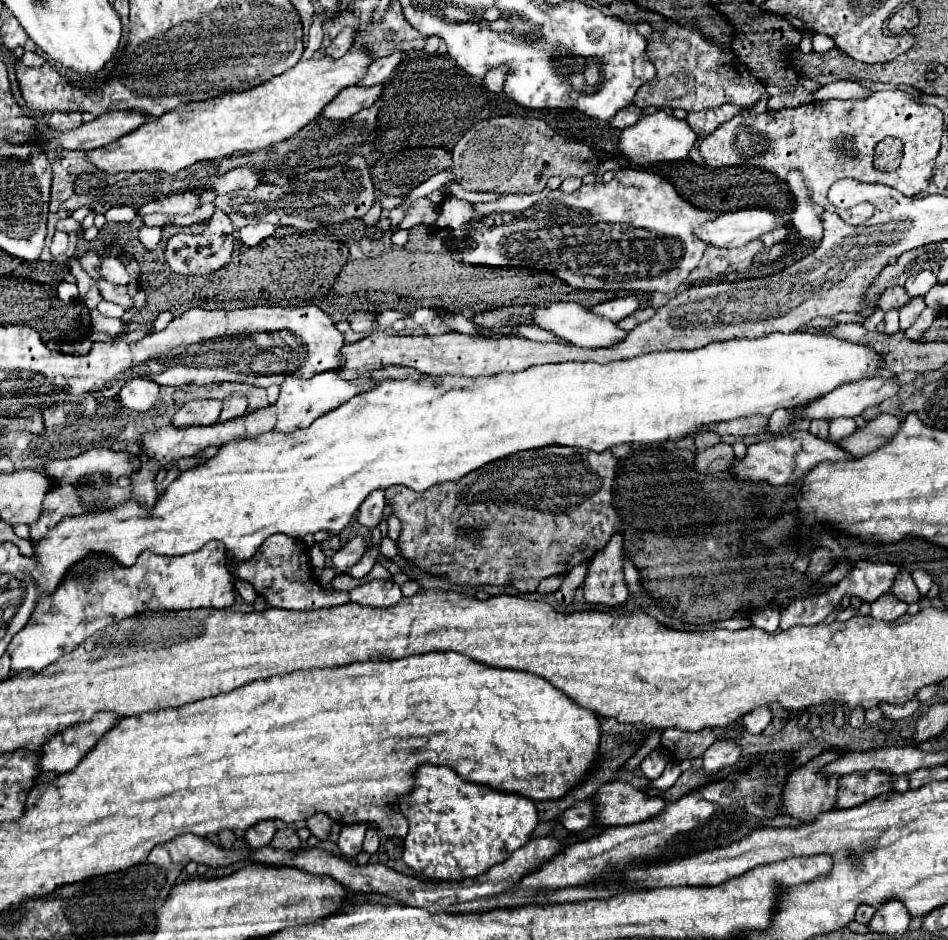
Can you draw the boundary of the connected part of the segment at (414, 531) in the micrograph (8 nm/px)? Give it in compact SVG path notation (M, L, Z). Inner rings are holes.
M548 445L548 447L540 447L540 449L528 449L528 451L520 451L514 455L508 455L504 459L498 459L494 463L484 465L482 469L476 469L472 473L468 473L466 477L462 477L460 481L446 481L446 483L438 483L422 493L416 493L404 485L396 485L386 489L386 501L392 505L392 513L400 519L402 523L402 533L398 539L398 547L400 553L404 557L408 557L410 561L414 561L422 571L432 573L432 575L446 575L450 581L458 583L458 585L514 585L518 591L536 591L538 583L544 577L550 575L558 575L558 573L568 573L570 567L578 565L578 563L588 563L590 557L602 549L602 545L606 545L606 541L620 531L620 521L618 515L612 507L612 487L614 487L614 477L618 471L618 457L612 455L612 451L602 451L602 453L594 453L590 449L570 449L564 445ZM468 527L476 527L480 529L482 539L480 541L470 541L468 537L458 539L456 537L456 529L468 529Z

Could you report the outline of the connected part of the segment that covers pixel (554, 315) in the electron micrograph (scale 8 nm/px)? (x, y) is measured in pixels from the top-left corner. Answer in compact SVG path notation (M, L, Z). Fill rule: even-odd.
M546 303L546 305L536 305L534 311L534 325L548 329L556 333L558 337L564 337L572 345L578 347L588 347L588 349L600 349L600 347L610 347L626 339L628 331L620 329L616 323L606 321L602 317L594 317L590 309L584 309L578 303Z

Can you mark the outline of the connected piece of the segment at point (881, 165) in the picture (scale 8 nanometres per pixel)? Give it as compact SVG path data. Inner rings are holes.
M898 139L892 141L892 145L880 143L874 151L874 167L880 171L892 171L900 165L902 159L902 143Z

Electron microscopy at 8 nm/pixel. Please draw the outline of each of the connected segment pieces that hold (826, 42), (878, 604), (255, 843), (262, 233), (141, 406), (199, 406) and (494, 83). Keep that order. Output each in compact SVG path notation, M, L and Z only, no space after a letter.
M814 35L812 45L814 45L816 53L826 53L826 51L830 51L834 47L834 41L830 37L826 37L826 35Z
M886 593L882 597L878 597L872 603L872 613L870 617L874 619L882 619L882 621L896 621L898 617L902 617L908 611L908 603L896 599L892 593Z
M266 819L266 821L260 821L260 823L252 825L246 831L246 841L248 841L248 845L252 849L262 849L262 847L270 845L274 833L276 833L276 821L274 819Z
M260 223L260 225L252 225L252 227L244 227L238 231L240 239L244 245L258 245L262 239L270 237L272 233L276 231L274 225L268 225L268 223Z
M132 379L128 381L120 393L120 401L132 411L150 411L160 401L160 385L146 379Z
M196 399L188 401L176 415L172 423L176 427L190 427L190 425L212 425L218 421L222 411L222 403L218 399Z
M492 69L488 75L486 75L486 79L484 79L484 83L486 83L486 87L490 89L490 91L502 91L502 81L504 81L504 69Z

